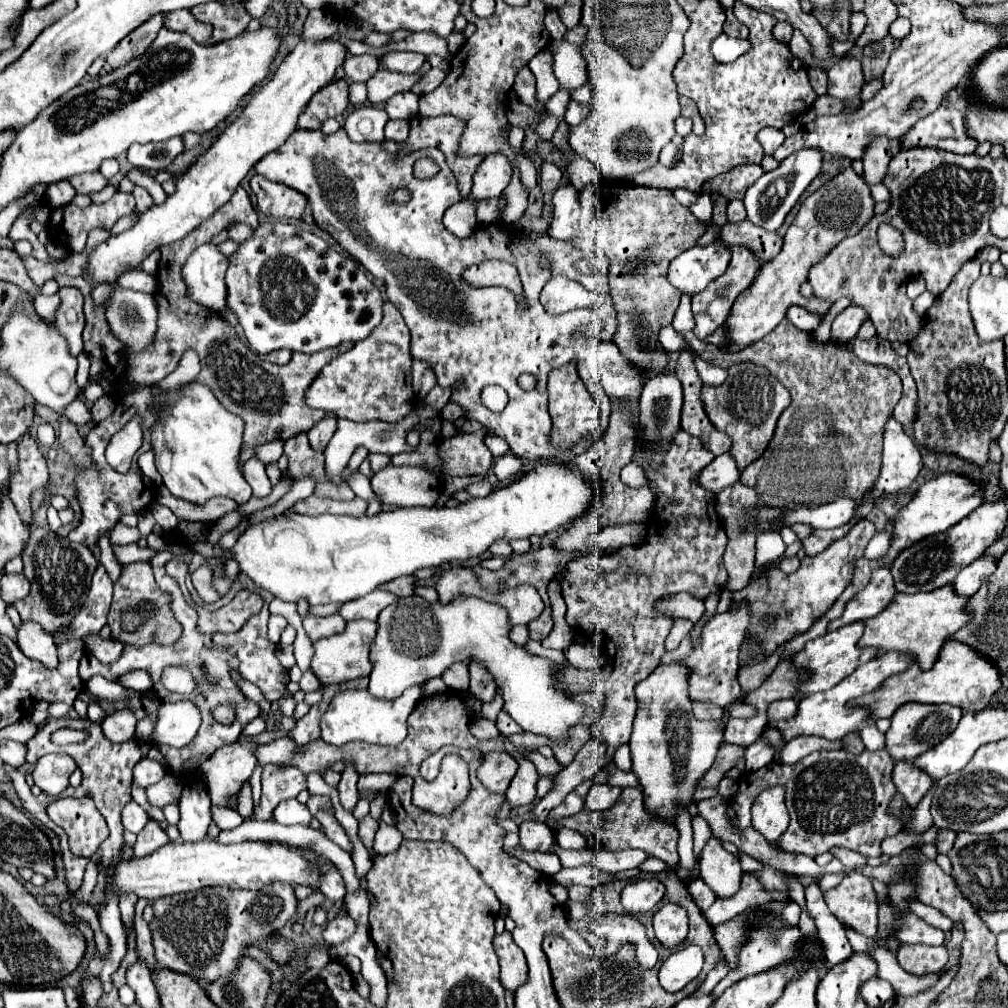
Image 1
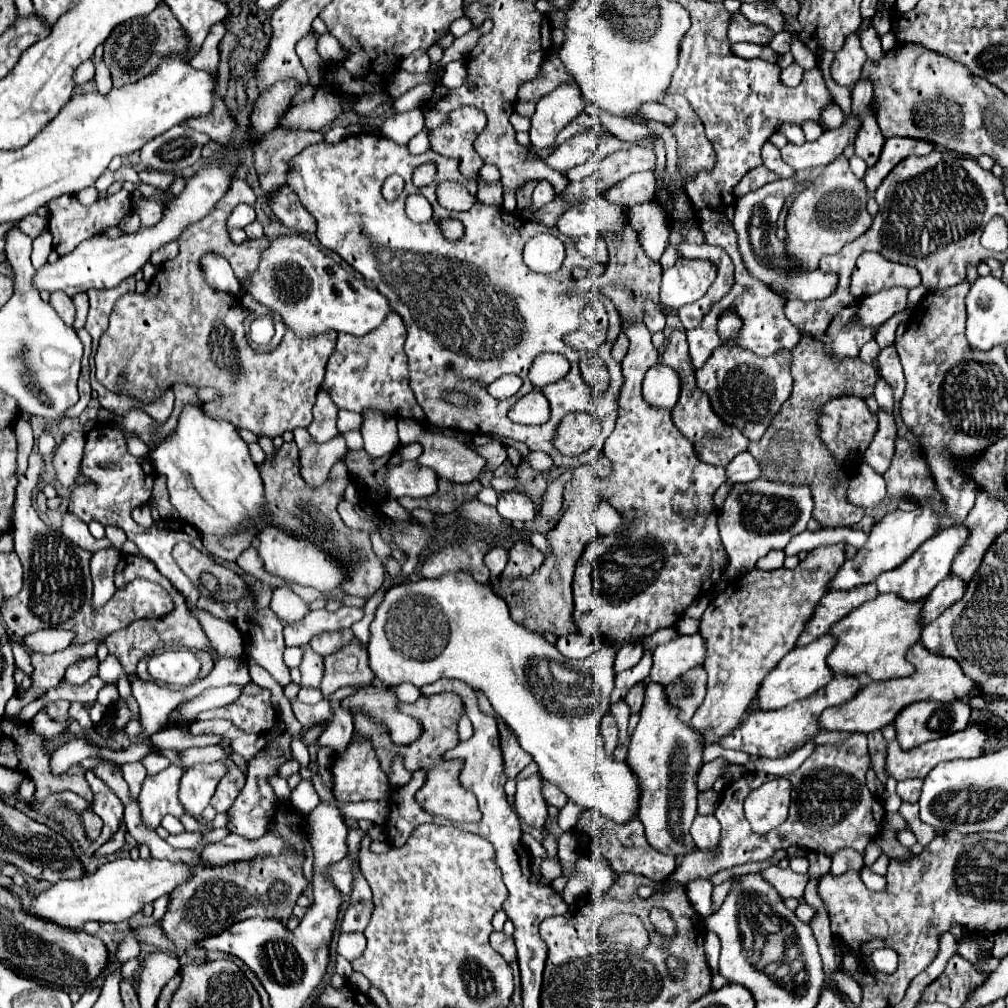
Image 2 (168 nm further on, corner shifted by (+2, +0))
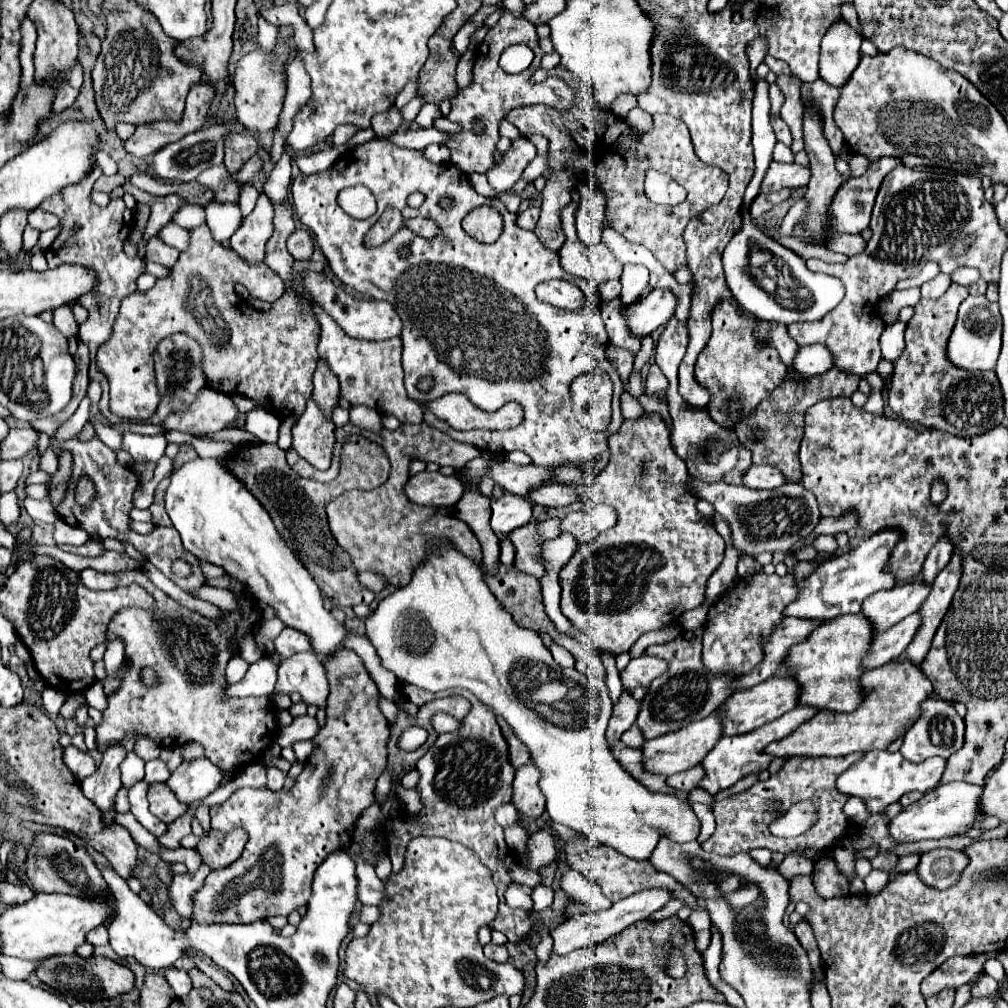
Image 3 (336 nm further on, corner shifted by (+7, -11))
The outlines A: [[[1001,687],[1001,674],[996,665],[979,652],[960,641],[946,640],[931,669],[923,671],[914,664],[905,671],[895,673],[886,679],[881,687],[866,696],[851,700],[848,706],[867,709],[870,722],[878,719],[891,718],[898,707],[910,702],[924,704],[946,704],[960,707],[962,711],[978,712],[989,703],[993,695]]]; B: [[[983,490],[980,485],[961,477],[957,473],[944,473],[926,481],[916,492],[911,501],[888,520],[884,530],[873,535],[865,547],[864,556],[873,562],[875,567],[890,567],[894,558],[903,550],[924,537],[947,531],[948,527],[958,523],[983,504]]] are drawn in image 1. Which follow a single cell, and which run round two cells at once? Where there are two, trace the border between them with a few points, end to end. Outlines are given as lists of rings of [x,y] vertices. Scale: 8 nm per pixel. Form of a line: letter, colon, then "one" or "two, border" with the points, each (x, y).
A: one
B: two, border (892, 520), (893, 527), (890, 532), (889, 549), (881, 558), (873, 562)

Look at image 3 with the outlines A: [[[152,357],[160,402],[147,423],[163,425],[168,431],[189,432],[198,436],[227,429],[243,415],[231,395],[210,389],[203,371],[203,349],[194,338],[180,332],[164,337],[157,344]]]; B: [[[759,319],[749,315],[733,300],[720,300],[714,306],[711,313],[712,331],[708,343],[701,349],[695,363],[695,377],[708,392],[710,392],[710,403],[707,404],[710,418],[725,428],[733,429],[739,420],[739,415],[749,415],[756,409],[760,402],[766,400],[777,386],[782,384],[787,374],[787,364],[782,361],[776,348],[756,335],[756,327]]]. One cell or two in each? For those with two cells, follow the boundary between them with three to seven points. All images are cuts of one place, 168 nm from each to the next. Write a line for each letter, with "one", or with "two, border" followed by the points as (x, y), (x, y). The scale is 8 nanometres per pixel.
A: two, border (208, 387), (203, 388), (193, 402), (185, 409), (171, 413), (162, 422), (163, 424)
B: one

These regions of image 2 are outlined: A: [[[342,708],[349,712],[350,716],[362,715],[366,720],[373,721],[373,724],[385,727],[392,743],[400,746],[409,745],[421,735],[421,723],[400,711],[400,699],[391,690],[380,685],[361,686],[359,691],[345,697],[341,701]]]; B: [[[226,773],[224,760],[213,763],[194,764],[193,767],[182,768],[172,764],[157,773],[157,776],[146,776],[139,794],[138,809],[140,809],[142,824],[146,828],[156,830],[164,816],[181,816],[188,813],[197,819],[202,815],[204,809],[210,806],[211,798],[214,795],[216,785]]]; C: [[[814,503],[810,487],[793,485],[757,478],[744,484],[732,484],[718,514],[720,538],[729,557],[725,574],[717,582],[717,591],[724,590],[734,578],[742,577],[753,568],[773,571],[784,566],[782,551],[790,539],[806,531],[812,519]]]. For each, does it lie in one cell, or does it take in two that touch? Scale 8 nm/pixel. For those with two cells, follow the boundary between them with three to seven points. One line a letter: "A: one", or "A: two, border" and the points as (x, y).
A: one
B: two, border (185, 769), (180, 777), (177, 790), (177, 798), (184, 811)
C: two, border (781, 550), (779, 548), (769, 550), (756, 562), (755, 567)

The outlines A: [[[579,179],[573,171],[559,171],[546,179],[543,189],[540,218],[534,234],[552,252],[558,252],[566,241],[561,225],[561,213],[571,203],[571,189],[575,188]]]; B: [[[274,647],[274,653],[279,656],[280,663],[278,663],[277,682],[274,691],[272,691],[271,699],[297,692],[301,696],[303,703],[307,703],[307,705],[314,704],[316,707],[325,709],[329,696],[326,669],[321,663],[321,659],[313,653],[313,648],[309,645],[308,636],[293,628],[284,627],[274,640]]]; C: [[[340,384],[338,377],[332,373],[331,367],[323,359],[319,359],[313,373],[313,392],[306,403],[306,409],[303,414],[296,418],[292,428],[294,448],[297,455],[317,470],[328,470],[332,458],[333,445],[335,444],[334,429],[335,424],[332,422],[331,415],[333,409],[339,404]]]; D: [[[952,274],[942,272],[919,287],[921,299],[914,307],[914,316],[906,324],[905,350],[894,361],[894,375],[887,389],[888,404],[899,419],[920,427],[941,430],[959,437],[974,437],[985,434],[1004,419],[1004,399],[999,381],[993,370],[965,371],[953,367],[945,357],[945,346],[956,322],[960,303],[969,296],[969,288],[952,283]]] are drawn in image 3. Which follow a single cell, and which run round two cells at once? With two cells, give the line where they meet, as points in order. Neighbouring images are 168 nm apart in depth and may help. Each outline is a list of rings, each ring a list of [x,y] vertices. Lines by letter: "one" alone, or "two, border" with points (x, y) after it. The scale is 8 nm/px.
A: one
B: two, border (312, 651), (299, 651), (280, 662)
C: two, border (311, 396), (322, 412), (330, 419)
D: two, border (952, 283), (936, 299), (921, 299)

